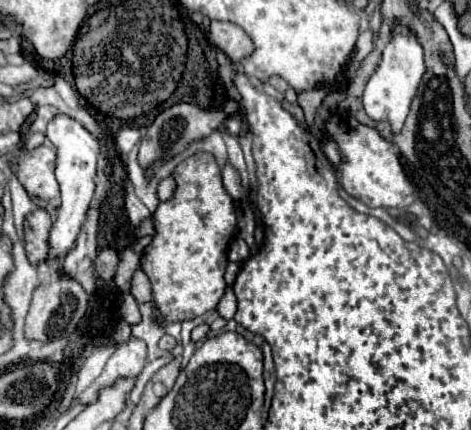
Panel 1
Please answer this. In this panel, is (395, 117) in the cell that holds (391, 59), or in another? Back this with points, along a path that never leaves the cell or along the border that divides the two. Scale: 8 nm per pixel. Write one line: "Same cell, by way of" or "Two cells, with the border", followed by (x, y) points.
Same cell, by way of (397, 88)

